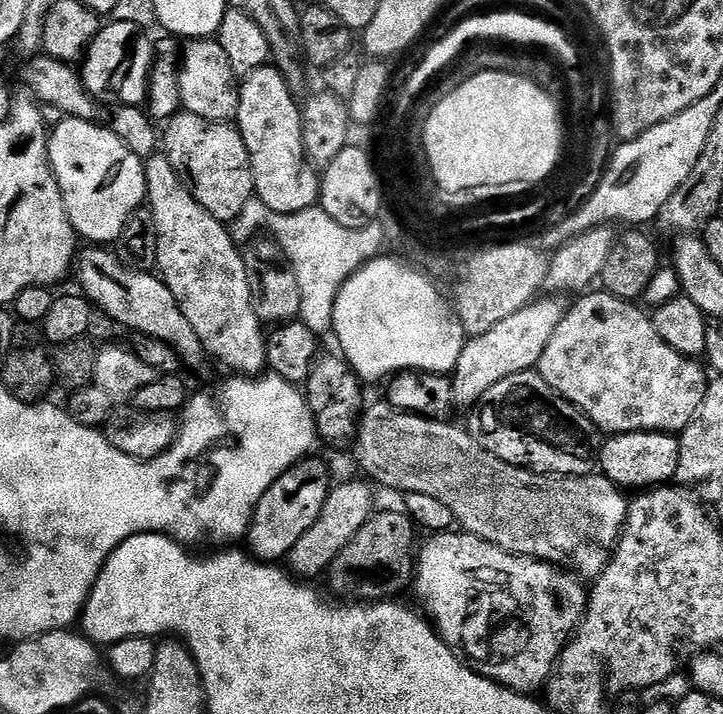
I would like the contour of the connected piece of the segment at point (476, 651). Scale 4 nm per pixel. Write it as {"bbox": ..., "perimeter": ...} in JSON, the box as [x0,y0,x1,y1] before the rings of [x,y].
{"bbox":[414,530,589,694],"perimeter":[[[449,530],[428,538],[421,548],[419,545],[414,560],[414,588],[416,584],[419,607],[440,637],[448,644],[459,646],[468,628],[467,659],[476,671],[511,692],[525,694],[539,693],[547,685],[556,670],[556,661],[584,619],[589,589],[579,583],[583,584],[571,571],[555,564],[545,564],[543,560],[504,552],[498,546],[470,536],[463,530]]]}

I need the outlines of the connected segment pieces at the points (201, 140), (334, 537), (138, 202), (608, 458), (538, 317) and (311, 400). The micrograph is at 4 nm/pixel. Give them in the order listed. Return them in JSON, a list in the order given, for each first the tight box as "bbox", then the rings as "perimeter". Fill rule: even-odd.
[{"bbox":[162,110,254,222],"perimeter":[[[181,110],[163,125],[162,152],[185,188],[215,219],[223,222],[237,220],[244,207],[254,199],[250,154],[235,123],[198,118],[198,114]]]},{"bbox":[286,479,374,578],"perimeter":[[[363,479],[360,480],[348,480],[337,488],[336,485],[329,487],[328,497],[322,506],[322,514],[318,514],[318,522],[314,522],[314,526],[310,526],[310,530],[306,530],[306,534],[302,534],[298,542],[294,542],[294,550],[290,550],[287,554],[286,564],[291,575],[297,578],[323,577],[332,567],[334,558],[342,554],[346,542],[350,542],[350,538],[354,538],[354,534],[358,534],[358,530],[366,526],[366,522],[374,514],[373,485]]]},{"bbox":[48,119,147,246],"perimeter":[[[64,119],[57,128],[51,129],[48,137],[48,161],[52,163],[52,173],[56,176],[58,186],[62,190],[62,198],[66,202],[66,214],[74,226],[77,237],[84,236],[96,246],[115,245],[128,221],[145,203],[147,194],[145,161],[134,154],[124,143],[112,133],[111,127],[99,128],[99,123],[91,120]]]},{"bbox":[598,432,680,490],"perimeter":[[[621,432],[612,434],[598,449],[598,468],[621,490],[651,490],[675,481],[680,457],[679,439],[671,432]]]},{"bbox":[450,298,566,410],"perimeter":[[[537,298],[527,304],[518,314],[510,314],[510,318],[502,318],[498,326],[490,326],[486,334],[473,336],[465,343],[462,354],[456,363],[456,369],[450,373],[452,382],[452,403],[465,410],[471,410],[479,404],[480,399],[490,390],[490,386],[498,386],[502,378],[510,378],[514,374],[531,372],[539,365],[542,350],[546,350],[554,330],[558,330],[558,322],[562,322],[566,308],[556,298],[544,300]]]},{"bbox":[306,355,365,444],"perimeter":[[[317,355],[308,369],[306,381],[306,399],[312,416],[316,419],[316,431],[319,439],[328,444],[344,444],[348,439],[355,437],[358,425],[365,407],[364,396],[360,393],[362,381],[343,355],[336,356]]]}]

